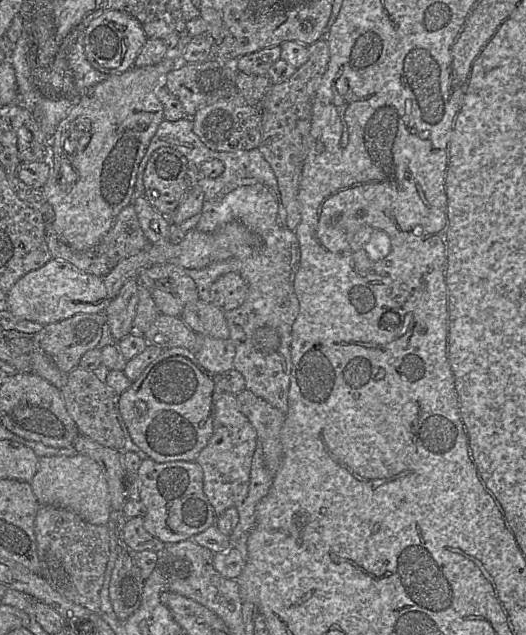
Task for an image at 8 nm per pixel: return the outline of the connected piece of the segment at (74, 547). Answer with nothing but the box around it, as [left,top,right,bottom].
[35,505,110,613]

